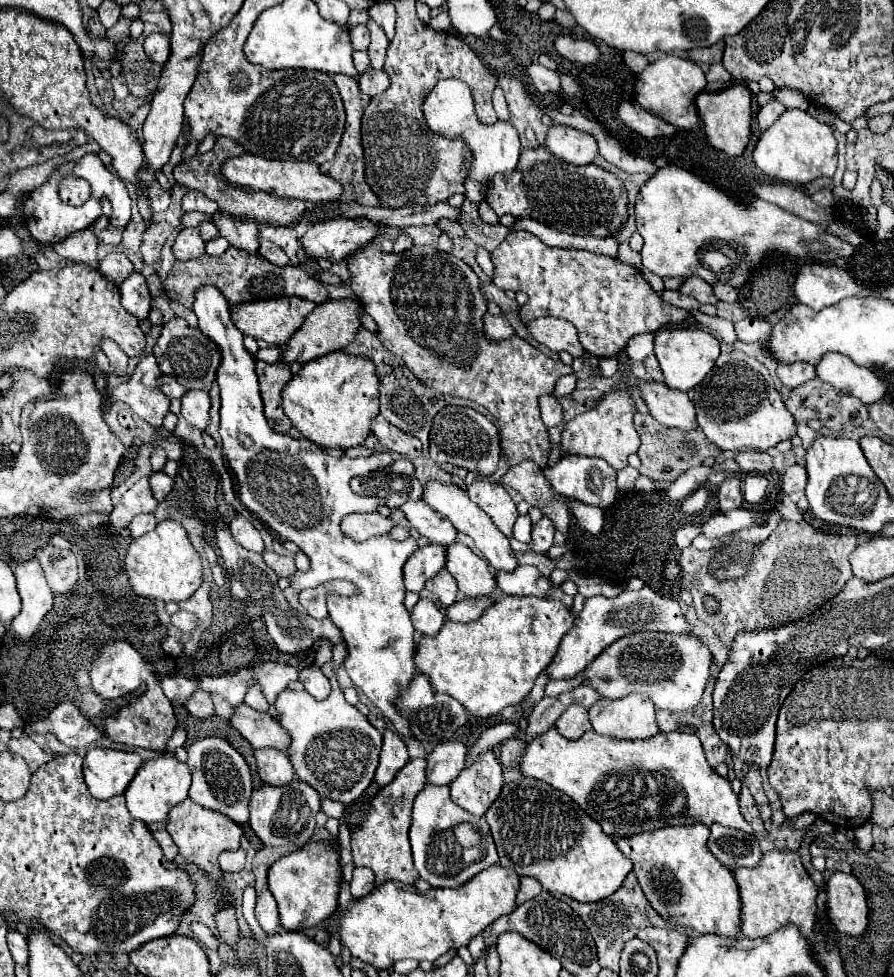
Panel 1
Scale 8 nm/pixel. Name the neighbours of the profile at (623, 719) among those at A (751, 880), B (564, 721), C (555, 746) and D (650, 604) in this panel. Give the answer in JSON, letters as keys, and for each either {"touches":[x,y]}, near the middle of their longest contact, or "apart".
{"A":"apart","B":{"touches":[589,719]},"C":{"touches":[624,739]},"D":"apart"}

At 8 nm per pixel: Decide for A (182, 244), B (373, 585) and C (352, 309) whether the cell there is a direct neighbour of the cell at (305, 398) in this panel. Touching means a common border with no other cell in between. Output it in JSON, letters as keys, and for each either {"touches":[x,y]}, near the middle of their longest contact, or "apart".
{"A":"apart","B":{"touches":[318,445]},"C":{"touches":[323,355]}}

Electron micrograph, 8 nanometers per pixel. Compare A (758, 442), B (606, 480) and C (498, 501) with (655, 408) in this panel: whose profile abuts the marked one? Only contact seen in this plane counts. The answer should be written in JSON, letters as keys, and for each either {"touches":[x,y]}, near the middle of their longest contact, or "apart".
{"A":{"touches":[695,413]},"B":"apart","C":"apart"}

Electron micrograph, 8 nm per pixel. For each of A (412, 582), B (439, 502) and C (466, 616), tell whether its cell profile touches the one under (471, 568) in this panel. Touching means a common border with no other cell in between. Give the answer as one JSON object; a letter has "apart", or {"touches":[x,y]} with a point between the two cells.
{"A":{"touches":[446,556]},"B":{"touches":[489,567]},"C":{"touches":[479,598]}}

